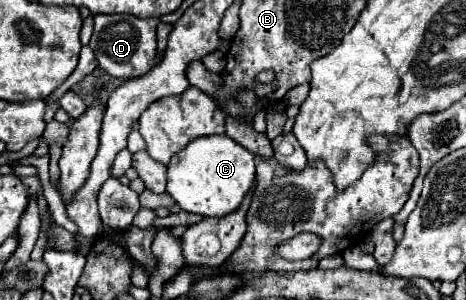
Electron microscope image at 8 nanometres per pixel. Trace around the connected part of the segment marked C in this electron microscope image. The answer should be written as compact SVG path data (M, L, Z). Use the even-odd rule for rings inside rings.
M211 135L205 139L195 139L185 147L185 151L179 151L173 155L167 167L167 193L177 201L177 205L183 211L197 213L203 217L225 217L233 211L237 211L243 203L243 197L249 193L249 189L255 183L255 159L253 153L229 139L227 135Z

